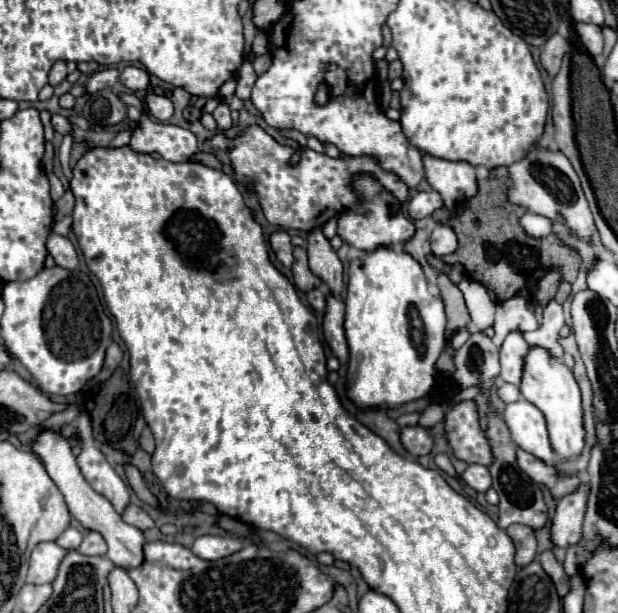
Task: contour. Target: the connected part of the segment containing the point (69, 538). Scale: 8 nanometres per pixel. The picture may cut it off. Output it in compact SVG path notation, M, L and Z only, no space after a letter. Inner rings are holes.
M66 528L62 534L60 534L60 538L56 540L56 544L58 546L62 546L62 548L66 548L66 550L76 550L78 546L80 546L80 542L82 542L82 534L76 530L76 528Z

